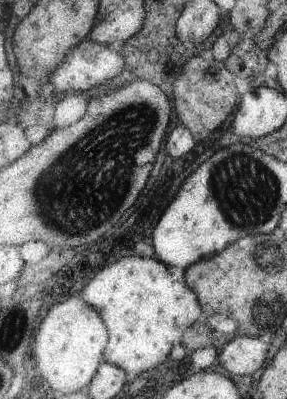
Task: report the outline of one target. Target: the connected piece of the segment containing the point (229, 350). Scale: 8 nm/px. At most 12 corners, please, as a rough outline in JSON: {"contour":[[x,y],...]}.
{"contour":[[234,335],[220,342],[221,366],[252,376],[264,368],[271,343]]}

